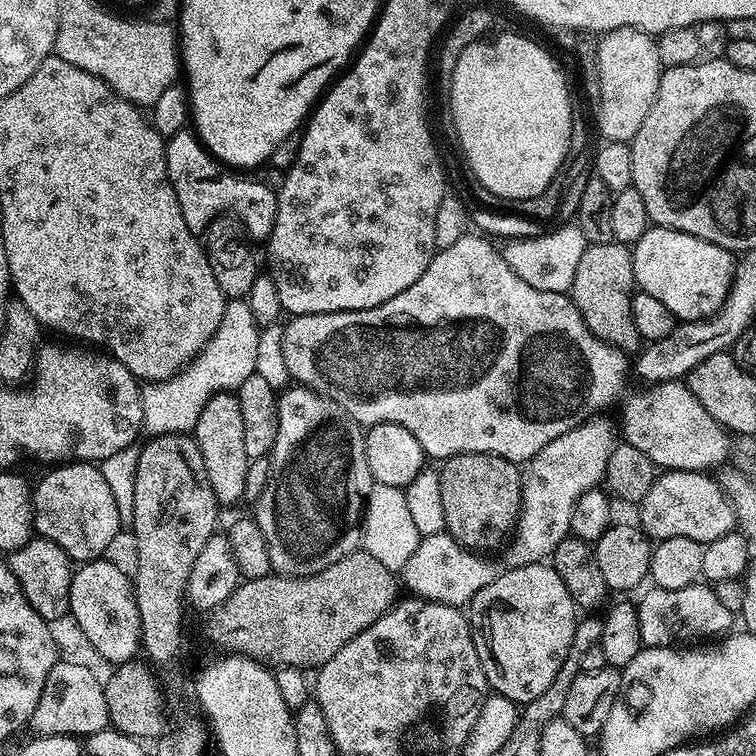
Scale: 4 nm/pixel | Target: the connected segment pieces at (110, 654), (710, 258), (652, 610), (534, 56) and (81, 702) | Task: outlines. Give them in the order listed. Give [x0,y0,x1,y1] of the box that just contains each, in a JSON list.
[[68,558,141,665],[631,226,737,321],[636,582,734,648],[446,32,573,200],[29,660,109,738]]

